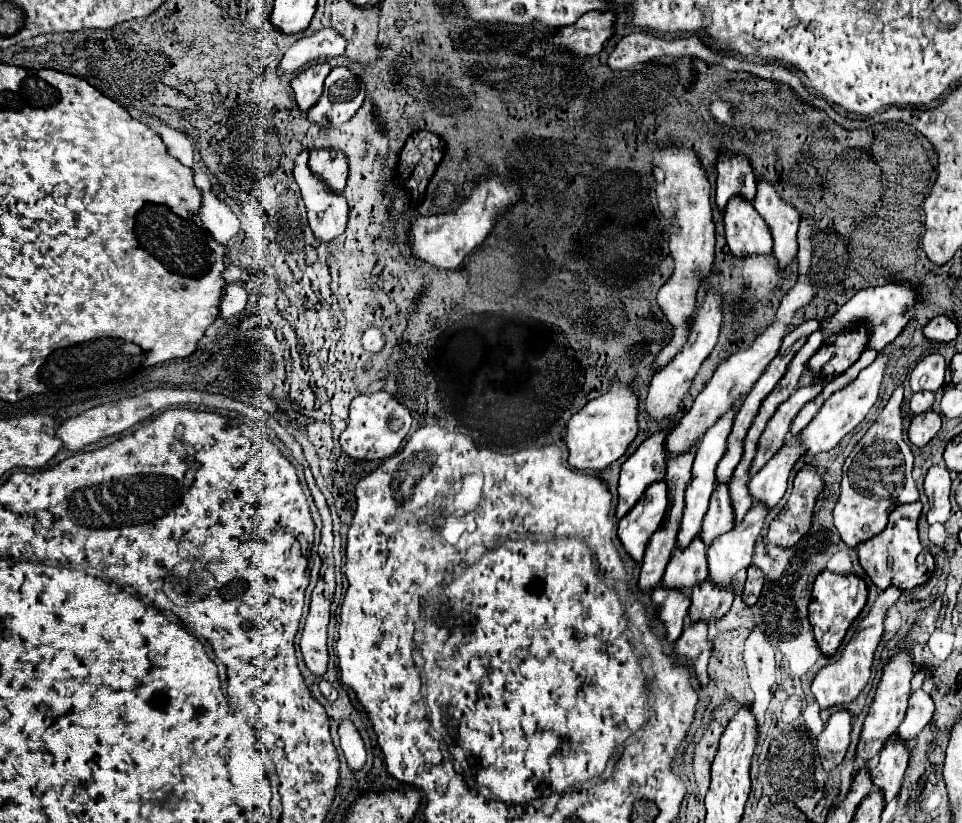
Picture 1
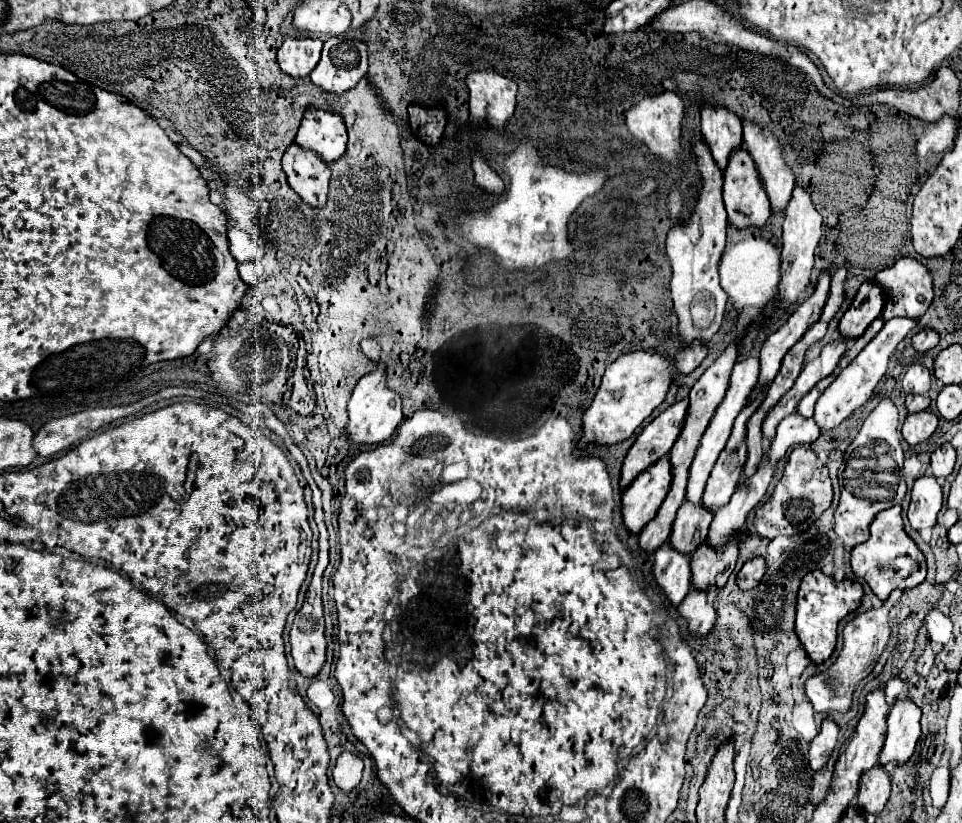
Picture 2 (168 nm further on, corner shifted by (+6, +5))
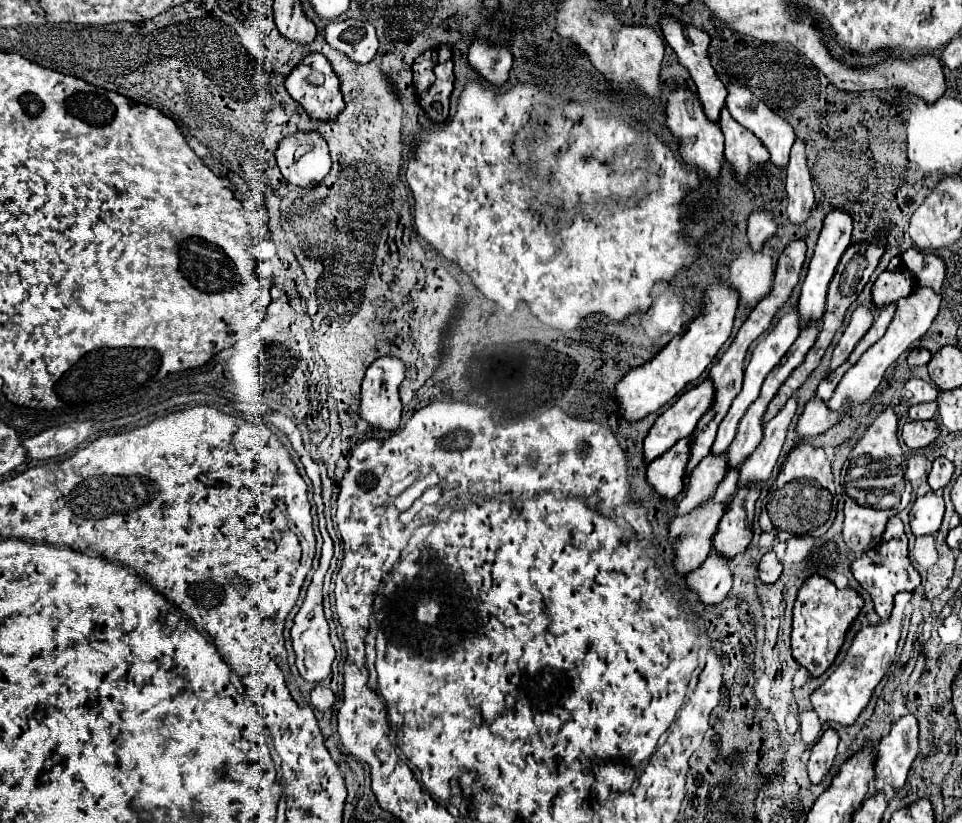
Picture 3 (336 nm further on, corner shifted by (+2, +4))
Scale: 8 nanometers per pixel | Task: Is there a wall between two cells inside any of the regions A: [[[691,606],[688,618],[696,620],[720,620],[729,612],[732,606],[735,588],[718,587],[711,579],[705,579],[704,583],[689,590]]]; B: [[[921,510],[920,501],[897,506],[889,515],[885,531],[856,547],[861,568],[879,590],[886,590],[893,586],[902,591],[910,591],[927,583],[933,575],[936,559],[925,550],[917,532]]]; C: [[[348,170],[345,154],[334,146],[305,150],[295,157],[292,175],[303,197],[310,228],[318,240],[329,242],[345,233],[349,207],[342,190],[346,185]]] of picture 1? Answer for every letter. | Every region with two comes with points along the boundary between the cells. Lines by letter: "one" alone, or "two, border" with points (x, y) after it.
A: one
B: one
C: two, border (309, 151), (307, 158), (308, 167), (329, 187), (335, 191), (342, 191)

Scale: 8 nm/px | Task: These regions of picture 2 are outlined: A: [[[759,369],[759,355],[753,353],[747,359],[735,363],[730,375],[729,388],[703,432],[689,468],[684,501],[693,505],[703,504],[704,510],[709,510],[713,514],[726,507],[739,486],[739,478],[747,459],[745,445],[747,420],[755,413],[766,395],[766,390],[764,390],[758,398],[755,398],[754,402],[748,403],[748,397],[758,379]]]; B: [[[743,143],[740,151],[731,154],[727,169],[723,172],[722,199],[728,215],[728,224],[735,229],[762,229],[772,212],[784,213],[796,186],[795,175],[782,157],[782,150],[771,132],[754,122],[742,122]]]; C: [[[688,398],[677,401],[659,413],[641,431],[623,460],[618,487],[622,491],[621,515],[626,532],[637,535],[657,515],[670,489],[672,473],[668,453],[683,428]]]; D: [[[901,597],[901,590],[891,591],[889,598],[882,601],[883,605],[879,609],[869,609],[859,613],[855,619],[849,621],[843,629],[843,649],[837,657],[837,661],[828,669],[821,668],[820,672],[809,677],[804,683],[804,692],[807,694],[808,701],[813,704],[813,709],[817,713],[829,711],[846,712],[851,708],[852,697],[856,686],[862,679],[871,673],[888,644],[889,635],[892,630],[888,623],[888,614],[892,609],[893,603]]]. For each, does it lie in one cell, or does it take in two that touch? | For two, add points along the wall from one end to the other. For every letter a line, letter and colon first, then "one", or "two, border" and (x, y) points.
A: two, border (748, 403), (734, 419), (726, 444), (711, 467), (704, 486), (701, 498), (702, 503)
B: two, border (743, 146), (754, 164), (759, 184), (765, 191), (772, 211)
C: two, border (667, 456), (664, 455), (648, 466), (622, 492)
D: one

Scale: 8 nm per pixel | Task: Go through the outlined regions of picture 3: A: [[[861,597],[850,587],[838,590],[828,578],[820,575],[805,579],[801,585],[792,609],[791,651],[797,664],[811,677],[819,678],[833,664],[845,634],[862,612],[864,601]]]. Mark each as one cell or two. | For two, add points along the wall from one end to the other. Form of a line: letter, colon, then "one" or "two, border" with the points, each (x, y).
A: one

